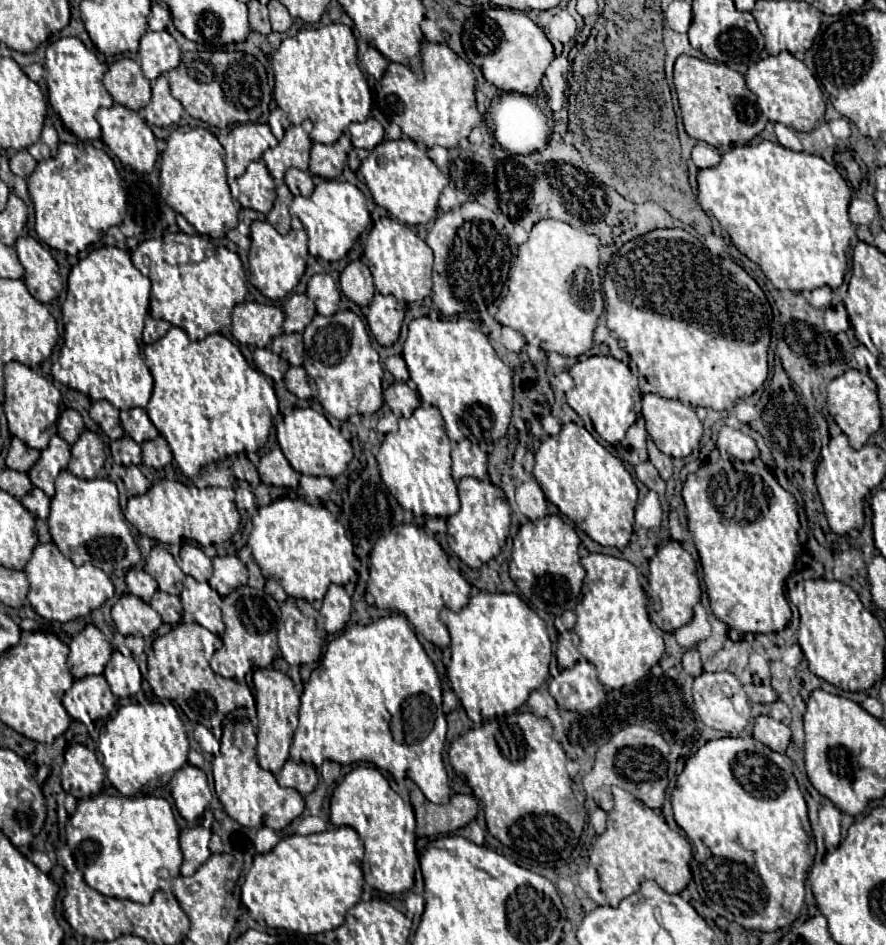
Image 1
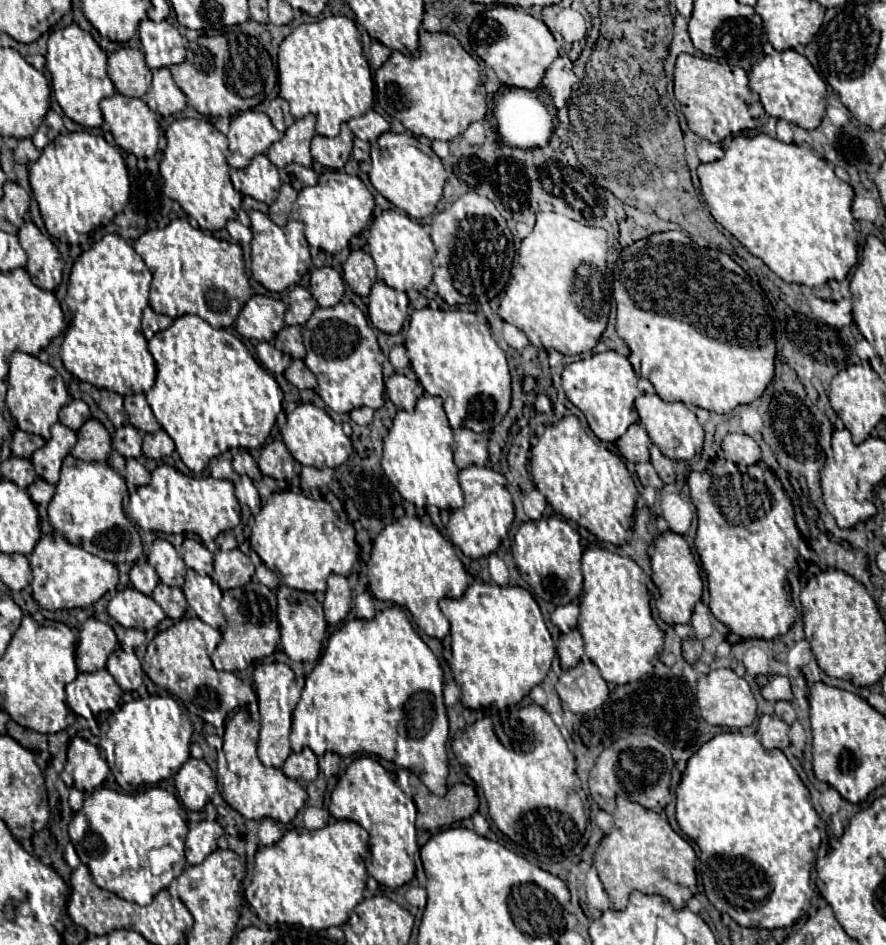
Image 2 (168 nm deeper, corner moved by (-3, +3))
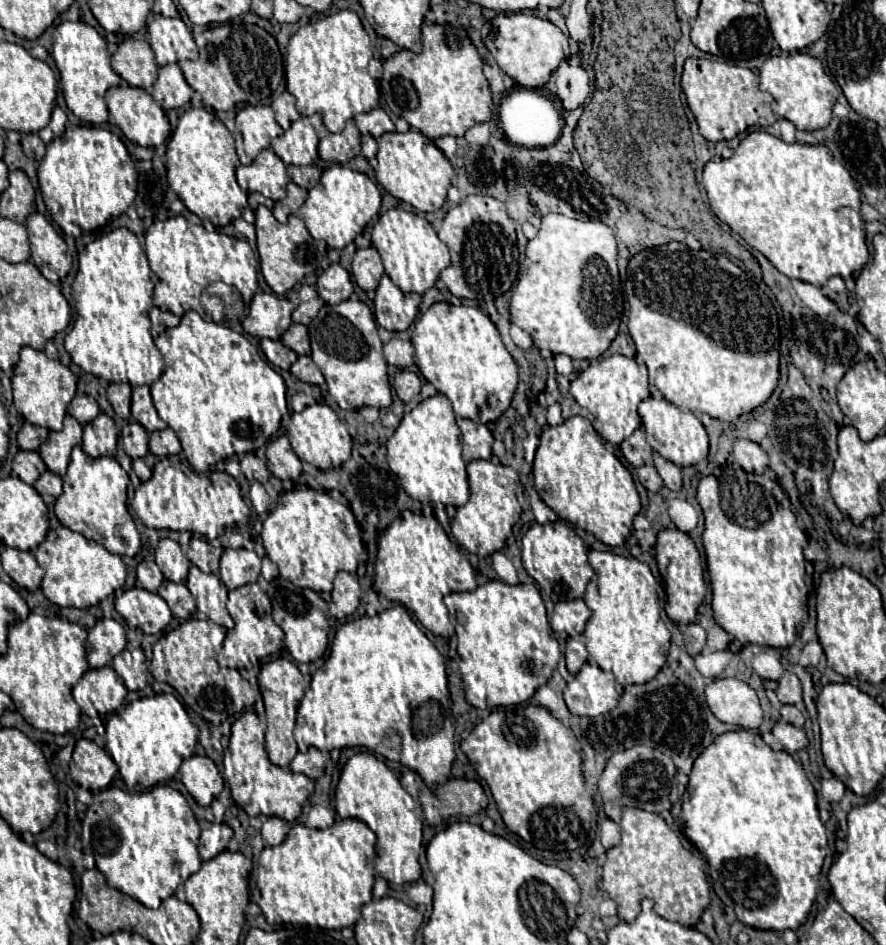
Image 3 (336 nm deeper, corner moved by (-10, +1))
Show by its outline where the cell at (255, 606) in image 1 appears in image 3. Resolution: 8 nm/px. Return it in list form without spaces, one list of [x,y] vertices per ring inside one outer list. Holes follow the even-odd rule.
[[[250,583],[246,587],[238,587],[228,591],[228,603],[226,603],[236,627],[228,631],[224,639],[224,647],[217,657],[220,667],[240,669],[250,677],[256,675],[256,667],[262,663],[262,659],[278,653],[284,643],[284,631],[274,623],[272,617],[272,603],[266,591],[258,583]]]

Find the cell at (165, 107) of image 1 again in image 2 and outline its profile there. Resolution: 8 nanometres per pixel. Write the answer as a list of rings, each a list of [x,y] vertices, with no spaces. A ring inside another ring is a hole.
[[[167,67],[153,73],[153,85],[143,98],[148,107],[161,117],[169,117],[177,111],[183,111],[187,101],[183,91],[175,85],[171,71]]]

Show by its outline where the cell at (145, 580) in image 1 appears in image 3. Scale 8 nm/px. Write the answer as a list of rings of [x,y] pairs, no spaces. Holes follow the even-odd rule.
[[[144,559],[136,568],[136,587],[146,589],[150,593],[156,593],[162,585],[164,575],[158,569],[158,565],[152,559]]]

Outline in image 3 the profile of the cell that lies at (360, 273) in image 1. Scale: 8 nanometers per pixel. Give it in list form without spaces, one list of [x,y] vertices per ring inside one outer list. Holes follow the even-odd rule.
[[[374,247],[358,249],[352,257],[352,275],[360,289],[374,291],[378,287],[380,277],[384,275],[384,265]]]

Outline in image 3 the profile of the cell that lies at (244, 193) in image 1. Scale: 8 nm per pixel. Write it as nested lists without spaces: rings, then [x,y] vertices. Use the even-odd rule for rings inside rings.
[[[264,149],[252,165],[240,165],[236,169],[239,186],[248,193],[262,193],[272,201],[286,197],[286,185],[290,177],[286,175],[286,165],[270,149]]]

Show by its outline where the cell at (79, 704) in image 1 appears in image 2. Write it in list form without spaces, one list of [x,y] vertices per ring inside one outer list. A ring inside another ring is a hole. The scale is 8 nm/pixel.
[[[99,669],[95,673],[79,673],[76,679],[66,686],[65,691],[70,709],[87,720],[97,718],[95,715],[103,711],[115,711],[119,707],[119,699],[123,693],[115,679],[107,673],[107,669]]]

